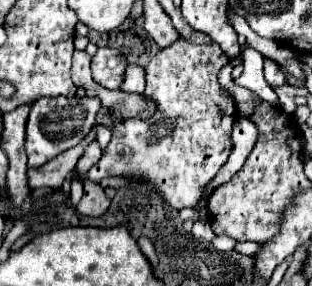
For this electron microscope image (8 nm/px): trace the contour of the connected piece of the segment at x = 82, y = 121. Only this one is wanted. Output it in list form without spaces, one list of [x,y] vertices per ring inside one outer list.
[[[53,96],[53,98],[39,98],[37,102],[33,102],[31,116],[27,120],[27,142],[25,142],[29,168],[41,168],[61,152],[79,144],[85,138],[85,134],[89,134],[89,130],[93,128],[99,108],[101,108],[101,100],[91,96],[83,96],[83,98]]]

